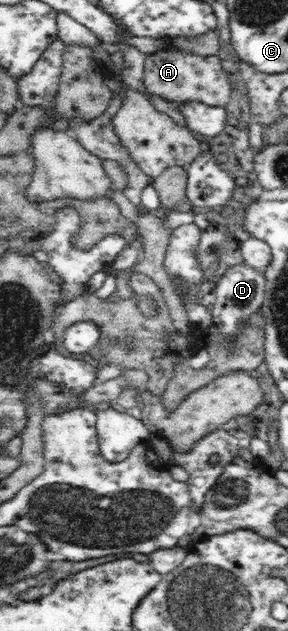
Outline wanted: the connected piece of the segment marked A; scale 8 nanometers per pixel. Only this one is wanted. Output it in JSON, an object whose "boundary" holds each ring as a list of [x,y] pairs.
{"boundary":[[[163,49],[146,55],[145,88],[173,104],[196,101],[211,107],[224,107],[231,100],[233,85],[224,63],[214,56],[196,56],[191,52]]]}

